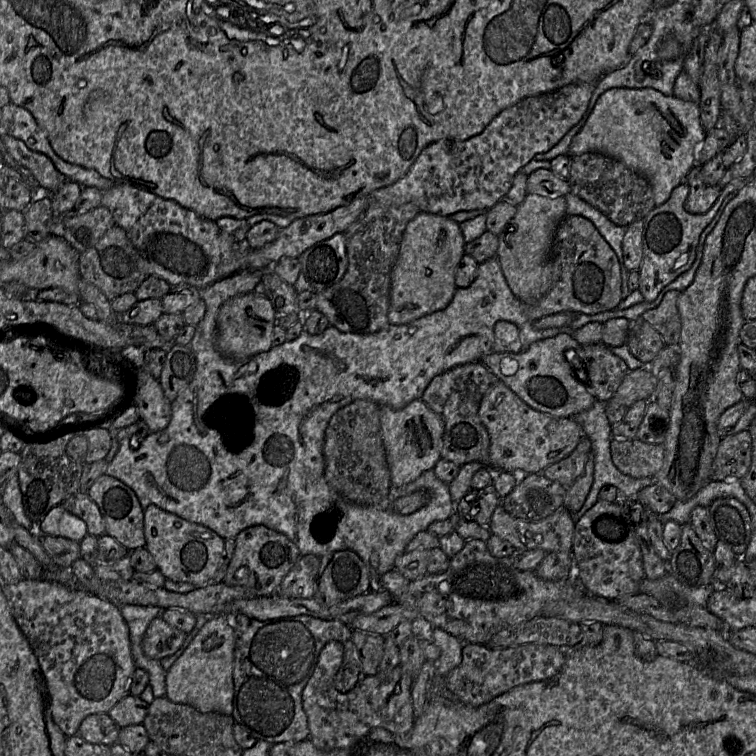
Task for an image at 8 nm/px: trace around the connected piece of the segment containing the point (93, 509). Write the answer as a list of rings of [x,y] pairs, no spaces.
[[[77,491],[68,496],[62,503],[62,507],[71,514],[79,517],[87,525],[87,533],[96,537],[106,533],[106,525],[98,506],[85,492]]]

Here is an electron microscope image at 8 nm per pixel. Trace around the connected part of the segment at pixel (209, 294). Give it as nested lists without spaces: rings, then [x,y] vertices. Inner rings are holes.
[[[493,257],[479,264],[477,276],[469,286],[462,288],[457,287],[453,299],[445,308],[425,315],[410,323],[402,325],[388,324],[380,331],[372,334],[342,332],[333,325],[330,325],[326,330],[324,330],[324,332],[318,335],[311,335],[307,331],[302,330],[300,336],[295,340],[286,340],[283,344],[273,346],[267,352],[259,353],[246,360],[237,361],[226,358],[217,350],[215,345],[219,309],[229,299],[238,295],[253,292],[255,286],[261,282],[265,271],[266,270],[243,270],[229,277],[218,280],[204,290],[201,290],[200,299],[206,305],[206,312],[203,319],[195,327],[195,334],[189,344],[196,359],[196,370],[193,379],[185,389],[179,392],[176,399],[171,402],[171,420],[168,426],[161,431],[149,433],[140,441],[137,449],[131,448],[130,439],[123,439],[120,441],[119,448],[111,462],[108,464],[105,474],[118,479],[131,488],[136,494],[143,510],[145,510],[148,505],[154,504],[162,510],[175,514],[184,520],[203,525],[213,530],[223,539],[234,539],[239,532],[250,526],[264,525],[287,536],[298,547],[301,556],[314,554],[321,557],[332,551],[346,549],[352,550],[362,559],[368,568],[369,573],[373,577],[375,584],[376,579],[380,576],[394,570],[395,559],[405,553],[406,546],[413,537],[419,532],[426,531],[431,523],[448,519],[456,511],[456,503],[454,503],[451,498],[449,484],[439,480],[433,469],[423,472],[417,479],[407,485],[402,487],[393,487],[391,485],[390,487],[391,504],[398,497],[406,496],[419,490],[426,490],[429,492],[431,497],[429,503],[411,514],[399,515],[394,513],[390,507],[386,509],[363,507],[343,499],[332,489],[324,477],[324,436],[326,427],[332,415],[340,408],[359,399],[369,400],[380,406],[389,406],[393,409],[401,409],[413,400],[421,399],[425,389],[435,376],[462,364],[480,362],[483,356],[494,353],[494,326],[499,320],[506,320],[518,326],[522,342],[522,350],[527,349],[532,343],[538,340],[551,338],[561,333],[573,336],[573,331],[571,330],[570,325],[552,327],[543,330],[536,329],[533,326],[533,321],[531,321],[526,314],[526,304],[513,294],[505,279],[498,258]]]

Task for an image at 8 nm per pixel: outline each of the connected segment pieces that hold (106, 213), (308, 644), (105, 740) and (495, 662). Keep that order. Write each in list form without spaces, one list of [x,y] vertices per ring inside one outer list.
[[[102,205],[85,213],[76,209],[54,214],[50,235],[65,239],[78,253],[94,246],[115,225],[112,213]]]
[[[235,614],[231,615],[230,620],[234,629],[234,696],[231,716],[235,723],[248,729],[257,740],[272,744],[299,742],[309,738],[308,719],[302,705],[302,691],[313,674],[321,650],[328,642],[338,641],[344,648],[342,664],[334,677],[334,688],[338,692],[349,692],[363,676],[350,625],[308,615],[259,621],[244,614]]]
[[[96,713],[81,721],[76,735],[89,743],[111,746],[118,741],[119,729],[107,713]]]
[[[464,643],[461,663],[445,678],[454,698],[470,706],[480,706],[517,685],[547,680],[555,676],[566,661],[566,650],[550,644],[524,644],[493,649],[485,644]]]

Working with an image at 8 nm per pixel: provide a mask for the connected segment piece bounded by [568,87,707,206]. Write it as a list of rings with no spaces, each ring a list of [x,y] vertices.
[[[616,87],[598,98],[586,123],[572,139],[568,154],[598,152],[620,161],[648,180],[655,205],[660,206],[697,164],[697,151],[706,135],[698,103],[667,96],[654,88]]]

